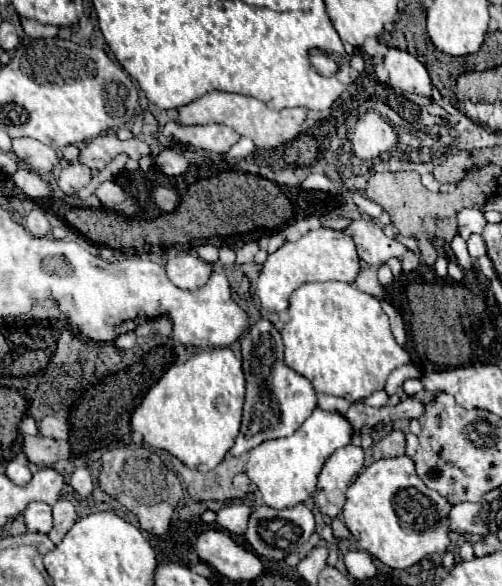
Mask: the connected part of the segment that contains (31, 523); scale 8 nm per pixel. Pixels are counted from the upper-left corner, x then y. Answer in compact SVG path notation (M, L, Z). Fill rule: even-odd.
M29 503L29 507L23 513L25 525L33 533L49 533L53 525L51 507L47 503Z

